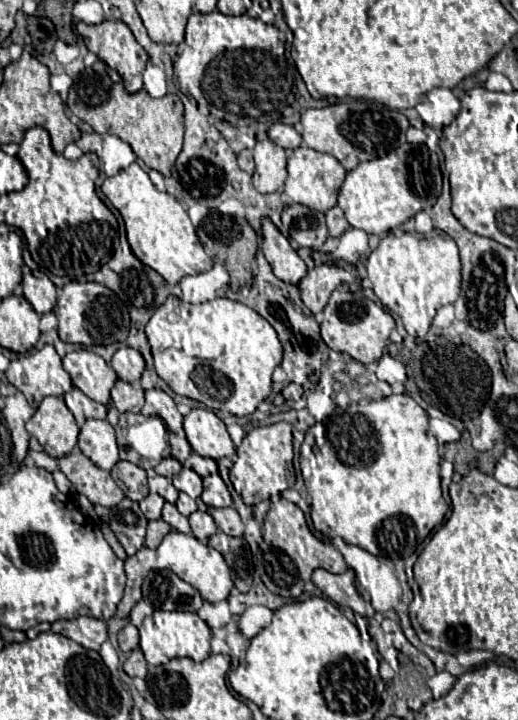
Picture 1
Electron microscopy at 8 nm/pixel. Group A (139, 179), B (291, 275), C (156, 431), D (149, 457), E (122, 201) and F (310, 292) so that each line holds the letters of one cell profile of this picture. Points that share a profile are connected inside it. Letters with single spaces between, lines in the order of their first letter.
A E
B
C D
F

